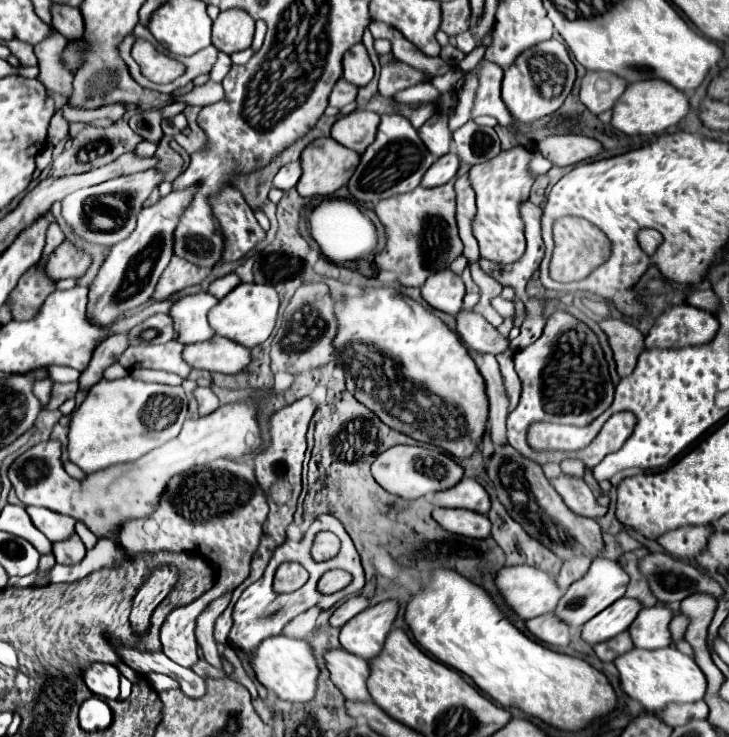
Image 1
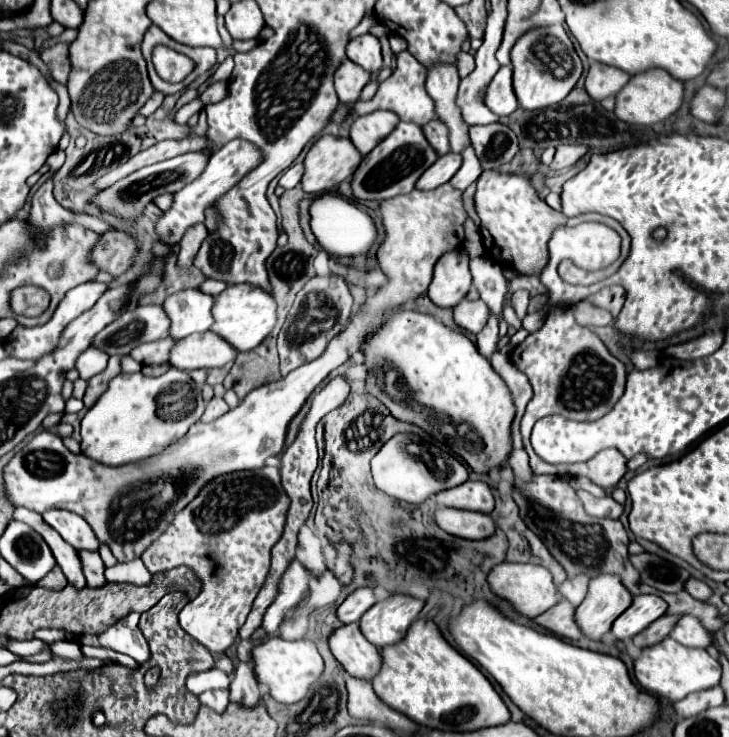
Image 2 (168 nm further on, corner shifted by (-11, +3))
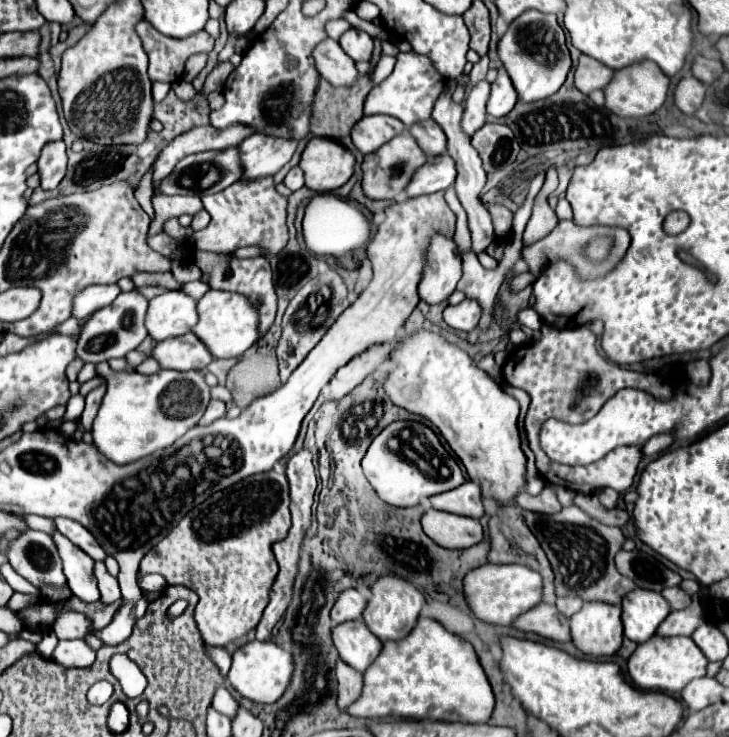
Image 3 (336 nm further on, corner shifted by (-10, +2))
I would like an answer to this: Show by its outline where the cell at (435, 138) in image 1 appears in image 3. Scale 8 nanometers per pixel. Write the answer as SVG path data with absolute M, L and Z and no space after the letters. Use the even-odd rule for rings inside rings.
M432 118L416 122L410 128L410 134L418 140L418 146L422 146L426 156L440 156L446 152L446 134Z

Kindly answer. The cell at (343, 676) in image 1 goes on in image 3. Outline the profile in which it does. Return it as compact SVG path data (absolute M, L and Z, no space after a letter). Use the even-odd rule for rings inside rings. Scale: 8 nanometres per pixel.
M352 620L334 626L332 640L340 658L358 672L366 672L366 668L382 650L382 642L364 626L364 620Z

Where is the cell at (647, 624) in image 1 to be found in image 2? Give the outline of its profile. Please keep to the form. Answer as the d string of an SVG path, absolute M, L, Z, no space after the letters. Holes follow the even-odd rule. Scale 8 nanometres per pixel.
M691 615L681 617L681 621L673 629L671 637L675 637L675 641L679 641L687 647L697 647L697 649L707 649L709 645L713 645L713 633L709 629L705 629L701 625L701 621Z

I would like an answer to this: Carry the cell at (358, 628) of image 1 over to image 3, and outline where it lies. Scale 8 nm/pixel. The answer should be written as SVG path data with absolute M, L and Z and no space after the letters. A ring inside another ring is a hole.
M384 576L372 586L372 598L368 600L368 606L362 614L362 618L368 626L368 630L376 638L380 638L380 642L402 640L414 628L424 602L426 602L424 594L420 590L416 590L410 582L406 582L402 578L396 578L396 576Z

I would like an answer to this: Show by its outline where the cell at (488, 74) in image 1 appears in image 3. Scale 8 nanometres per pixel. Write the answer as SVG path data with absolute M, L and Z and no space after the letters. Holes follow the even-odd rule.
M504 68L498 70L498 78L492 82L492 92L490 92L490 98L488 98L488 104L486 104L486 110L490 116L494 118L502 118L506 116L514 104L516 104L516 90L510 82L510 76L506 74Z

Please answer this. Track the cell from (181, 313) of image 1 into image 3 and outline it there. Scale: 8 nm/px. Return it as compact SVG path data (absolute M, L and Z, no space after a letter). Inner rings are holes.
M168 290L150 300L146 328L148 334L162 342L166 338L176 338L198 324L198 310L196 300L184 294L182 290Z

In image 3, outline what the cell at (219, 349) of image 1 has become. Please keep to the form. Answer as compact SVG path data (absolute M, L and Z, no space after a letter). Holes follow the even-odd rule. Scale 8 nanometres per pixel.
M192 332L158 342L152 350L152 358L156 358L162 368L180 372L204 370L214 360L206 344L202 344L202 340Z

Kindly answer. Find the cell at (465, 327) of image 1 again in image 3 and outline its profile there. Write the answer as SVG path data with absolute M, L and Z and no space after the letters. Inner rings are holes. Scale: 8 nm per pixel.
M466 298L464 302L460 302L458 306L448 306L444 310L444 322L454 328L454 330L462 330L462 332L470 332L478 326L480 320L480 306L478 302Z

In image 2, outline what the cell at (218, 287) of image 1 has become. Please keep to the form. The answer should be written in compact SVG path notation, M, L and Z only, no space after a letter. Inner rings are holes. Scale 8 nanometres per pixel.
M205 279L201 285L199 285L199 289L203 291L203 293L207 293L207 295L217 295L217 293L221 293L223 289L227 287L227 283L223 283L223 281L215 281L215 279Z

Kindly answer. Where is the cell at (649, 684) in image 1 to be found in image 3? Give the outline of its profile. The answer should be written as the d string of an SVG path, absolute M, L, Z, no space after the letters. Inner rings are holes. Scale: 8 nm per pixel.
M654 636L650 638L650 642L638 644L634 654L628 658L628 674L638 688L672 692L672 694L682 692L684 686L694 678L706 676L706 666L708 658L688 636L672 636L672 638Z

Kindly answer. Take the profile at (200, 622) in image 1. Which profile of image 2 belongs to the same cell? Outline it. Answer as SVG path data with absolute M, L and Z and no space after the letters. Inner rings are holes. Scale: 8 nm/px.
M239 663L235 673L233 673L233 681L231 681L231 689L229 689L229 699L231 703L243 705L243 707L257 707L261 703L261 695L257 689L257 681L253 675L253 669L249 663Z

